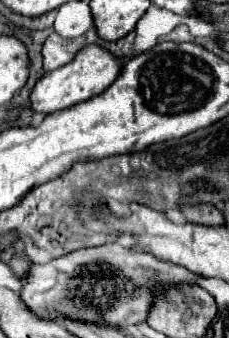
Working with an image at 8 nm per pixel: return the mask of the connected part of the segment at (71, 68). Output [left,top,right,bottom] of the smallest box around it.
[31,44,123,114]

